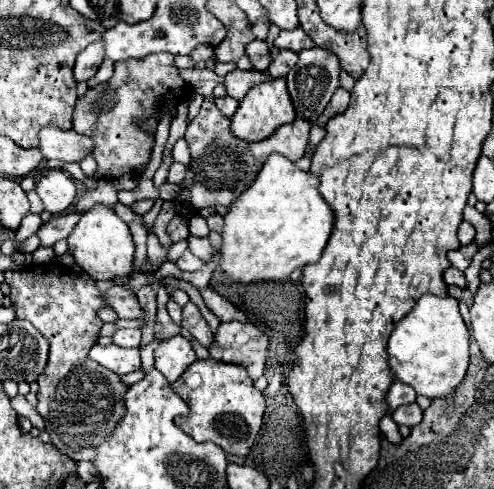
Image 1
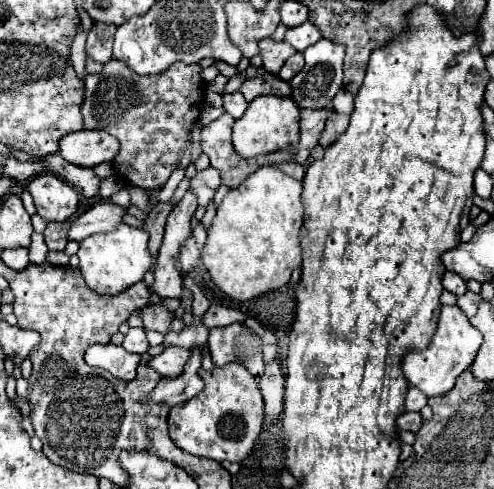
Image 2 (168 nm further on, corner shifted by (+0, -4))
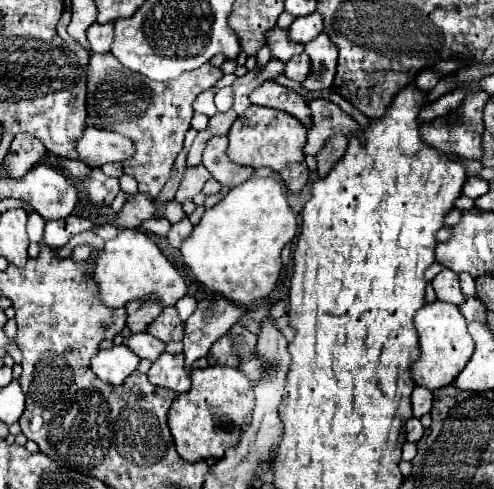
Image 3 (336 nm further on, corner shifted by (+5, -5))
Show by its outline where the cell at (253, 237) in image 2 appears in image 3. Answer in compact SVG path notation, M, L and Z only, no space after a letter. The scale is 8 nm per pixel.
M250 177L242 185L232 187L228 195L212 209L206 209L202 221L198 223L198 227L194 227L194 233L190 235L190 241L182 245L182 257L196 275L196 279L210 291L224 295L236 305L250 305L254 301L266 299L276 289L282 271L280 251L288 243L292 243L296 233L298 233L296 211L288 203L288 193L284 183L276 177L264 177L264 179Z

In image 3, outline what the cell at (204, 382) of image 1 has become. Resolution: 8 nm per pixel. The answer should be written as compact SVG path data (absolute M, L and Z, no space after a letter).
M226 367L192 369L190 379L192 389L188 393L180 393L168 411L168 427L172 431L176 451L188 463L210 457L220 459L228 447L236 447L242 439L242 429L250 415L250 405L254 403L254 393L250 393L252 381L240 369Z

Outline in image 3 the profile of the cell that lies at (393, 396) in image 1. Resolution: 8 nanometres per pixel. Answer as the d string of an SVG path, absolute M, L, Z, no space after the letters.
M416 387L412 393L412 409L414 409L414 417L422 417L424 413L430 413L432 391L428 391L424 387Z

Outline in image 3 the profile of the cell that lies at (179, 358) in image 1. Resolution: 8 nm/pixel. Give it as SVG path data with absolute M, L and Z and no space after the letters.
M162 353L150 367L148 379L154 385L172 389L176 393L186 393L190 389L190 377L184 371L184 357L182 353Z

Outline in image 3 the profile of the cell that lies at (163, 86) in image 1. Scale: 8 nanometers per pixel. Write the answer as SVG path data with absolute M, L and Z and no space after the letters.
M112 53L92 55L86 81L88 125L108 129L132 139L136 153L122 165L124 173L138 181L138 193L156 197L162 191L164 183L170 177L176 155L182 151L184 135L190 129L194 99L202 91L214 87L220 77L220 69L206 63L194 71L182 73L178 79L158 83L126 69Z

